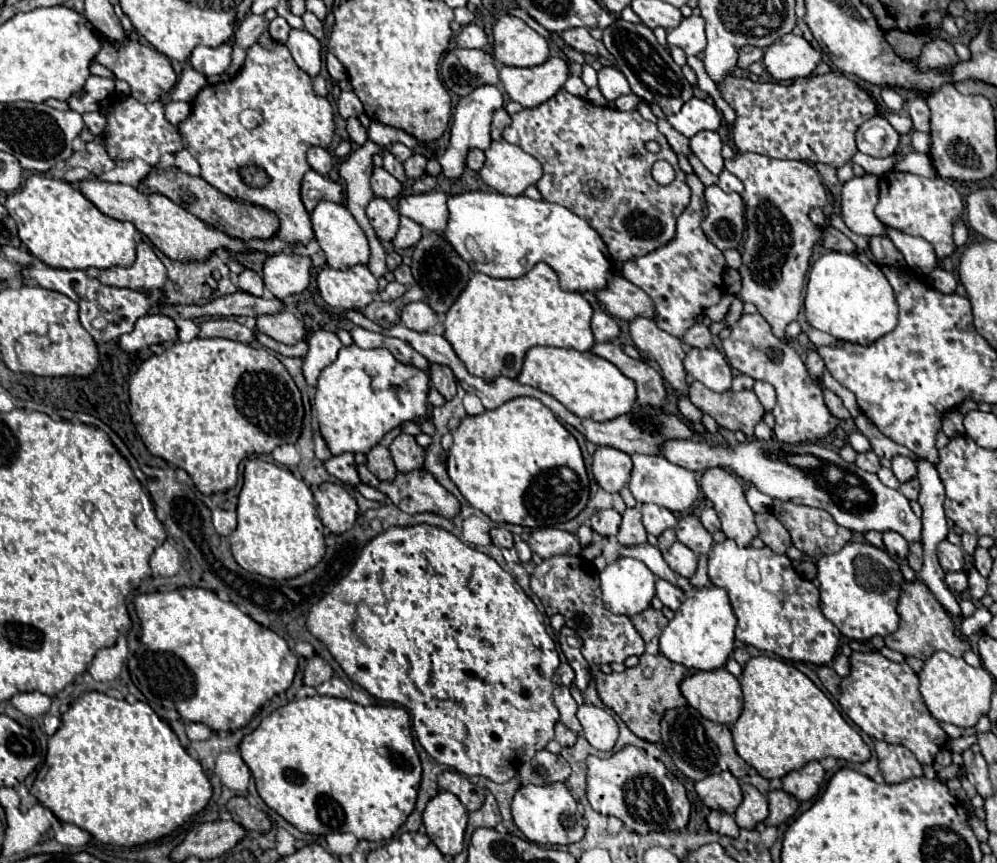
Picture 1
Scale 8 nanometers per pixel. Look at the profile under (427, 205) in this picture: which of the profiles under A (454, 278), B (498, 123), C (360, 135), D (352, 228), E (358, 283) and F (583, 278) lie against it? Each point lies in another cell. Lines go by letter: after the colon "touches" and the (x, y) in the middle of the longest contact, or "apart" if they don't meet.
A: touches (434, 230)
B: apart
C: apart
D: apart
E: apart
F: touches (448, 213)

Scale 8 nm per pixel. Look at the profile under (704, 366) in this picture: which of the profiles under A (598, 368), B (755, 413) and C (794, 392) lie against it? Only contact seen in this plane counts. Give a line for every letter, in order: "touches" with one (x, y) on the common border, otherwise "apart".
A: apart
B: touches (711, 389)
C: touches (727, 361)

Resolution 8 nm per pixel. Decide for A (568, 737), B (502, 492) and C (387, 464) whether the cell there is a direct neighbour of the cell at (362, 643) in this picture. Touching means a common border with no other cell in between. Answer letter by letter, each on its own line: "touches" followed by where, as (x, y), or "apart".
A: touches (554, 729)
B: apart
C: apart

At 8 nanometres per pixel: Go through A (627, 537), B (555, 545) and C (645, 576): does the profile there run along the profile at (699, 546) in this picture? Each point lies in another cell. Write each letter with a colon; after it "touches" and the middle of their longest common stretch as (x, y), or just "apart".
A: apart
B: apart
C: apart

